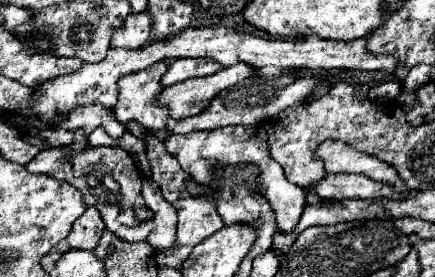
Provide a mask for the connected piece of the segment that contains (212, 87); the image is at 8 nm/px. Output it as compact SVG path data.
M236 63L232 67L224 67L214 75L186 79L166 87L160 103L166 103L166 107L170 109L170 117L174 119L190 117L204 111L222 89L228 89L244 79L256 77L258 69L248 67L246 63Z

